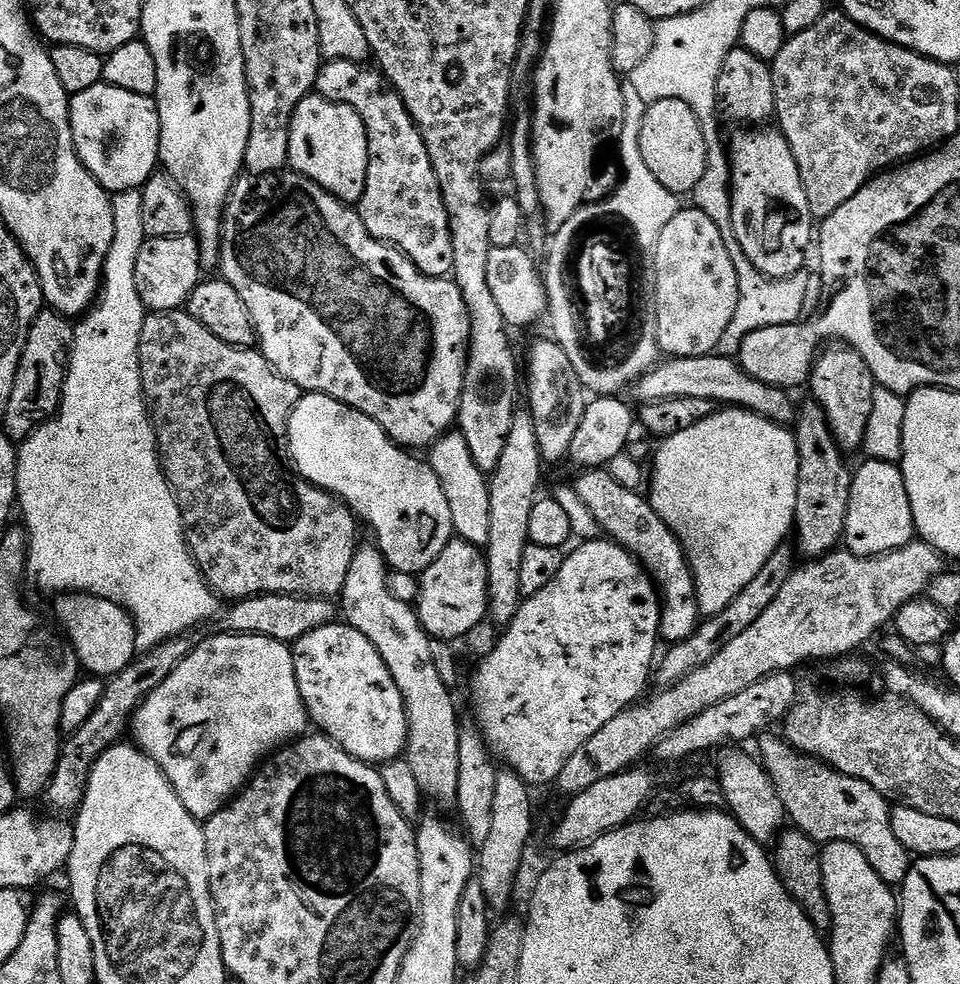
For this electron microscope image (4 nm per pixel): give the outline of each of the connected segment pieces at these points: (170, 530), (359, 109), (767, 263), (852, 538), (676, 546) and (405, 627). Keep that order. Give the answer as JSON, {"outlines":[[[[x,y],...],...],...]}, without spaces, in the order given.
{"outlines":[[[[133,190],[130,192],[117,192],[112,196],[112,209],[114,210],[114,242],[110,242],[110,254],[106,254],[106,262],[104,263],[104,279],[100,285],[100,291],[96,297],[95,306],[88,309],[83,316],[79,317],[78,323],[74,328],[74,339],[72,341],[72,347],[70,349],[70,355],[68,358],[68,367],[66,369],[66,375],[64,377],[64,397],[60,400],[60,409],[56,411],[55,416],[51,420],[48,420],[44,425],[36,431],[28,440],[24,441],[23,444],[19,445],[16,454],[16,498],[18,501],[18,512],[22,517],[22,523],[28,530],[28,570],[27,575],[30,580],[33,580],[40,588],[45,588],[46,591],[52,592],[51,594],[67,594],[69,592],[85,592],[88,596],[97,596],[103,600],[109,600],[114,602],[118,606],[122,606],[132,616],[132,621],[136,627],[136,646],[140,652],[149,652],[154,646],[158,646],[162,642],[172,640],[175,636],[181,636],[183,632],[191,632],[199,629],[199,624],[204,624],[215,621],[219,617],[222,611],[222,600],[221,597],[217,596],[213,592],[210,585],[204,581],[204,575],[200,573],[200,567],[197,566],[195,558],[192,556],[192,551],[188,549],[188,543],[184,541],[184,523],[180,517],[180,511],[178,510],[178,502],[174,498],[174,494],[170,490],[170,486],[166,482],[164,477],[164,471],[160,468],[160,453],[156,451],[156,431],[152,428],[152,421],[148,418],[148,406],[144,402],[144,391],[142,390],[142,378],[140,377],[140,339],[142,338],[142,326],[144,325],[144,318],[146,315],[146,309],[142,298],[138,298],[138,286],[134,282],[134,265],[138,262],[138,250],[142,250],[142,246],[145,242],[144,227],[142,226],[142,191]]],[[[329,60],[321,63],[314,89],[317,96],[326,98],[330,102],[350,106],[366,126],[368,135],[366,190],[358,205],[362,226],[366,226],[366,230],[375,240],[390,244],[402,254],[406,254],[406,258],[414,262],[414,266],[423,276],[447,277],[454,266],[454,242],[446,214],[446,202],[440,193],[438,174],[434,172],[434,166],[430,162],[426,142],[422,142],[422,134],[418,126],[410,118],[402,98],[394,91],[392,85],[375,67],[372,67],[373,69],[368,67],[345,60]]],[[[748,130],[744,136],[730,140],[727,155],[731,164],[732,234],[758,271],[772,280],[786,279],[805,267],[808,247],[814,244],[814,217],[798,174],[798,162],[794,162],[794,154],[790,154],[786,138],[779,130],[760,131],[764,130]]],[[[873,458],[852,474],[850,506],[846,514],[843,547],[856,556],[881,556],[912,543],[916,536],[910,494],[906,494],[904,473],[899,463]]],[[[584,470],[579,475],[574,481],[576,494],[586,504],[586,510],[590,510],[594,522],[598,522],[601,533],[621,544],[656,585],[660,598],[660,640],[671,646],[690,638],[701,624],[702,615],[692,568],[679,538],[643,495],[640,497],[640,494],[626,490],[626,486],[618,486],[607,470]]],[[[361,543],[356,549],[354,562],[350,562],[350,570],[346,573],[346,586],[342,586],[338,597],[338,608],[346,623],[354,630],[358,630],[358,634],[366,637],[370,646],[378,650],[378,654],[382,654],[382,662],[386,662],[386,670],[390,670],[402,694],[408,719],[406,759],[410,770],[414,770],[414,778],[418,778],[418,786],[431,803],[433,800],[436,804],[452,806],[455,805],[458,794],[458,742],[462,727],[460,716],[456,713],[456,704],[452,701],[454,694],[443,684],[437,673],[433,655],[430,654],[430,644],[433,639],[421,626],[415,607],[406,602],[398,602],[398,598],[390,594],[388,563],[384,561],[384,555],[380,553],[379,547],[369,544]]]]}

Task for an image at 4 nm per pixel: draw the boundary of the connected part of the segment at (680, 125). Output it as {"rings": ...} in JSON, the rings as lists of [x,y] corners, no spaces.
{"rings":[[[656,100],[647,105],[641,132],[642,159],[651,174],[679,198],[687,197],[706,172],[706,141],[694,110],[681,100]]]}

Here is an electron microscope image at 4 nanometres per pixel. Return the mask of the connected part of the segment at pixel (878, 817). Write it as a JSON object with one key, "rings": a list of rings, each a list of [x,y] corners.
{"rings":[[[764,734],[759,737],[759,759],[769,778],[777,788],[778,797],[787,812],[787,819],[823,846],[830,842],[850,842],[866,854],[874,874],[889,886],[903,885],[910,867],[910,853],[894,835],[890,826],[892,808],[888,797],[883,796],[865,780],[847,776],[829,768],[827,764],[796,751],[779,735]]]}

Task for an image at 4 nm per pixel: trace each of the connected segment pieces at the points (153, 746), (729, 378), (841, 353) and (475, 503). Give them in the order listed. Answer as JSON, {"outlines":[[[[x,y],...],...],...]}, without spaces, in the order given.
{"outlines":[[[[212,634],[209,640],[208,637],[201,639],[200,645],[172,671],[170,678],[166,678],[166,682],[162,682],[162,686],[158,686],[158,690],[154,690],[146,697],[140,709],[132,715],[130,736],[133,736],[131,739],[134,741],[135,747],[147,754],[163,770],[166,778],[174,786],[182,806],[186,806],[188,813],[196,820],[207,822],[216,812],[222,811],[229,801],[239,793],[240,789],[252,779],[265,758],[271,757],[273,753],[291,744],[292,741],[300,739],[309,731],[309,728],[308,711],[304,708],[302,694],[298,690],[294,658],[292,657],[292,648],[289,645],[283,644],[281,640],[266,638],[265,636]]],[[[713,354],[694,358],[673,356],[665,359],[632,381],[626,389],[626,396],[636,406],[653,404],[659,400],[706,398],[712,401],[713,405],[744,408],[748,412],[753,412],[755,416],[761,416],[781,426],[791,425],[794,420],[794,404],[792,408],[792,400],[788,397],[791,395],[785,389],[775,388],[766,382],[750,378],[730,356]]],[[[847,346],[825,347],[812,363],[812,374],[808,377],[807,387],[812,388],[811,399],[822,406],[826,422],[840,451],[845,454],[858,451],[868,432],[868,420],[873,419],[874,390],[878,387],[862,354]]],[[[458,430],[445,432],[432,445],[426,460],[432,465],[434,474],[438,474],[442,494],[446,494],[446,502],[450,502],[453,533],[459,539],[483,549],[490,542],[489,481],[486,479],[486,474],[478,470],[478,466],[474,466],[474,458],[470,458],[470,446],[466,446],[466,438],[462,438]]]]}

